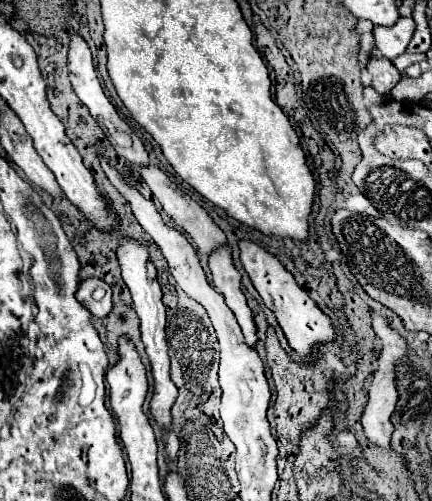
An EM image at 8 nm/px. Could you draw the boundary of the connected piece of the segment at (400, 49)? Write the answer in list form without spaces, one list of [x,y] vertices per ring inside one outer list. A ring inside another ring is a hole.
[[[399,18],[391,28],[375,26],[373,28],[375,46],[381,52],[381,56],[385,56],[387,60],[395,60],[405,52],[413,32],[415,32],[413,18]]]

